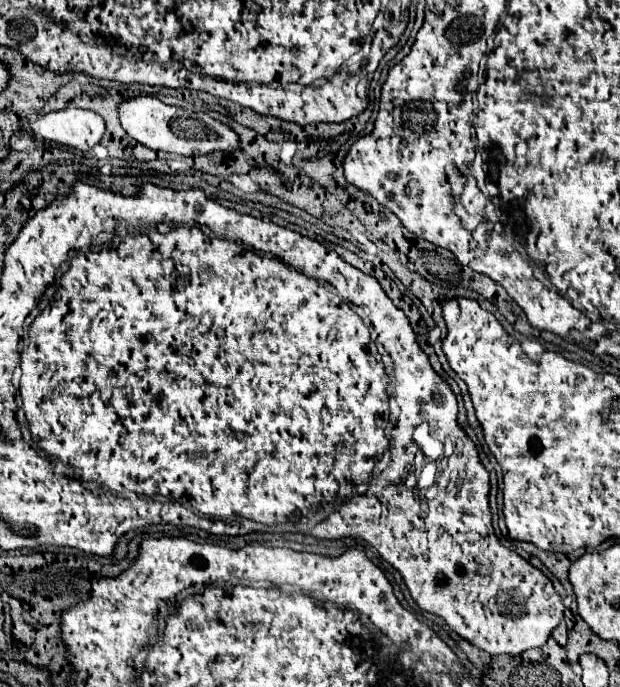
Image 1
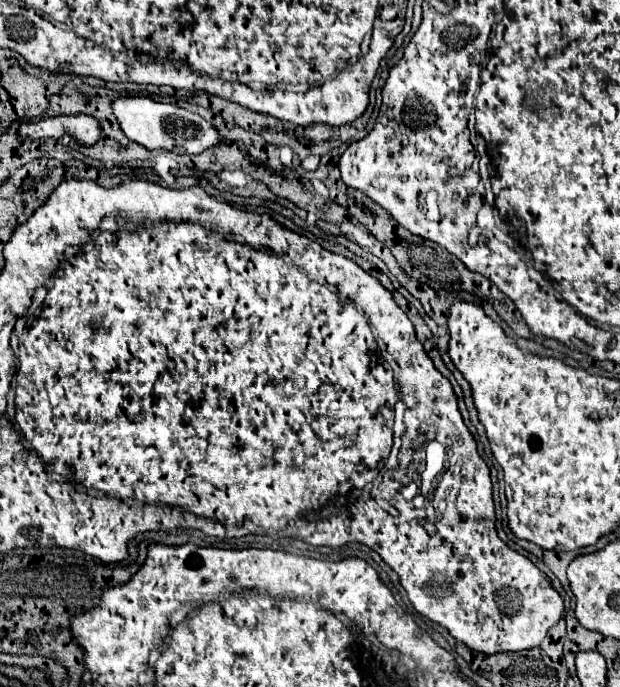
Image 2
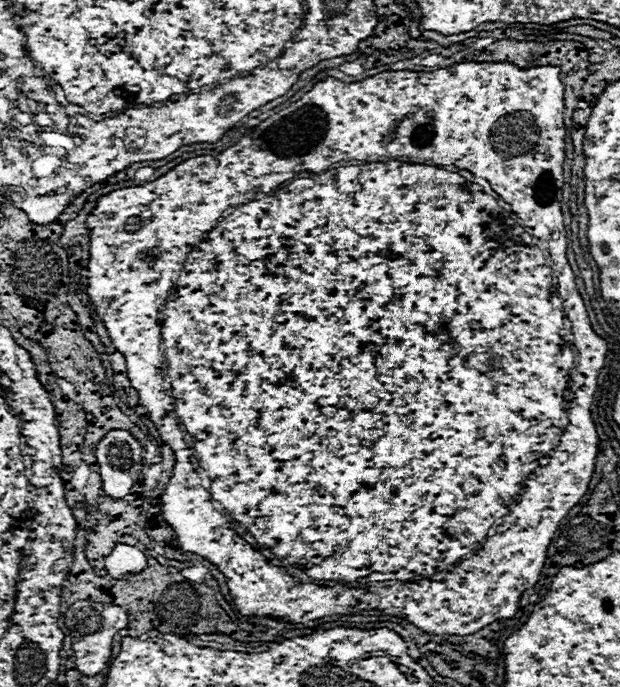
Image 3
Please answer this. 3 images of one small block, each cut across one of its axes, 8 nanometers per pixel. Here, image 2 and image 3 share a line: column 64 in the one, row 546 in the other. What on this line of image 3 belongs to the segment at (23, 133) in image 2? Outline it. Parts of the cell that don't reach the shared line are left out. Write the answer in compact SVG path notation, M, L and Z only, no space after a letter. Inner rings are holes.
M118 544L108 556L106 556L106 570L110 578L124 580L134 574L140 574L148 566L148 558L142 550L130 544Z

